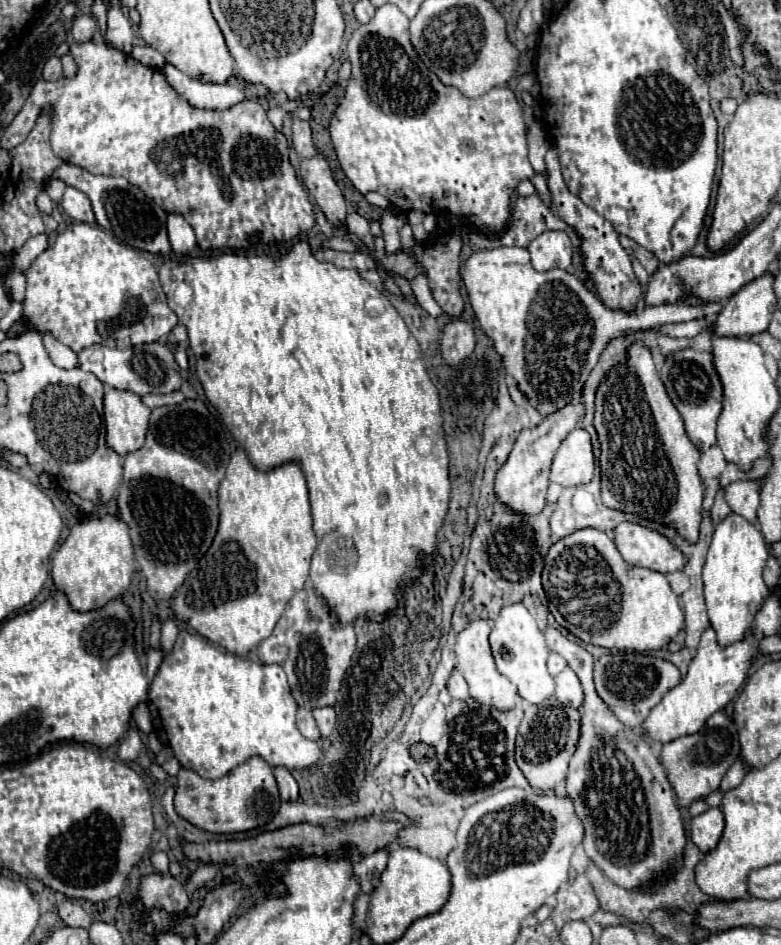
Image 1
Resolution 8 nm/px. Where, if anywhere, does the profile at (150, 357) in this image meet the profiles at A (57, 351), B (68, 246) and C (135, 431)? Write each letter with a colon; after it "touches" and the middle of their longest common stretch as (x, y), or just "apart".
A: touches (77, 359)
B: touches (118, 347)
C: touches (125, 389)

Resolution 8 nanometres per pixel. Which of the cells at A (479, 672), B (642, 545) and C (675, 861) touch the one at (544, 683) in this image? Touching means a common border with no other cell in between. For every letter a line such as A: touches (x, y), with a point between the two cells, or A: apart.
A: touches (503, 674)
B: apart
C: touches (546, 641)

